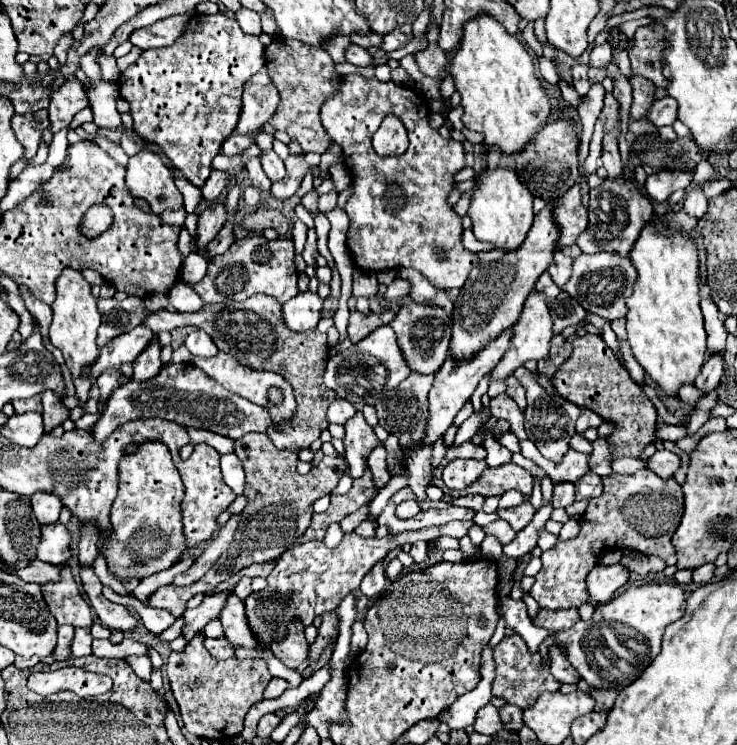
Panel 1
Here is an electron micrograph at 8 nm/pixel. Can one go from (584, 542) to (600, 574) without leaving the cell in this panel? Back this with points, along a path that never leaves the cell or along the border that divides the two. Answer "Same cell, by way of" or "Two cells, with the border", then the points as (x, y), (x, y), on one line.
Two cells, with the border (590, 597), (587, 591), (586, 578), (587, 575), (591, 572), (591, 570), (597, 565), (598, 562)

